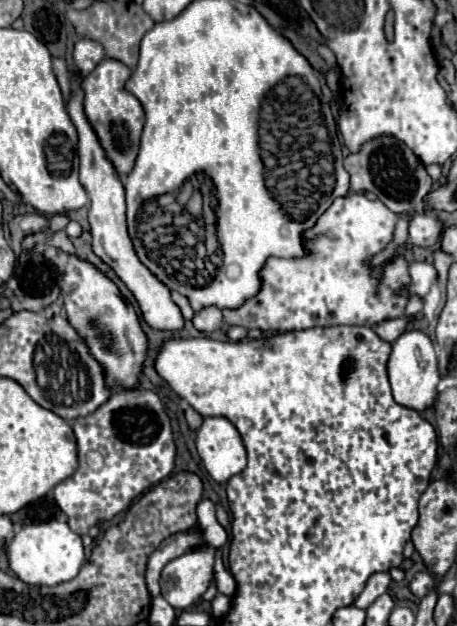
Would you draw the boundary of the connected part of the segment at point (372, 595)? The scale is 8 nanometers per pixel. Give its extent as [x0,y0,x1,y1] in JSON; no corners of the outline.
[352,572,392,610]

